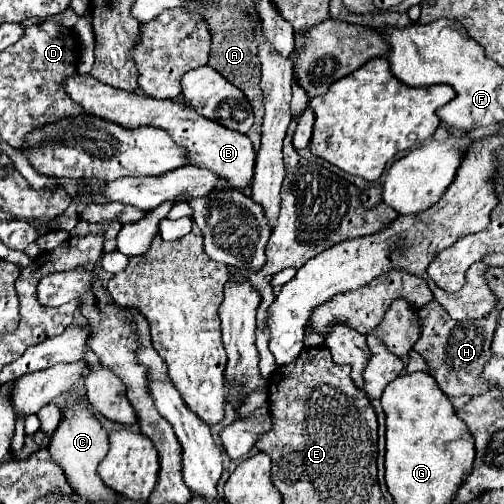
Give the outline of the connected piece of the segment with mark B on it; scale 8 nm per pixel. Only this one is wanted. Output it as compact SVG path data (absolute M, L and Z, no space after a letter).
M73 74L65 82L67 94L81 104L89 114L97 118L107 118L109 122L115 122L123 128L141 128L141 126L153 126L165 130L175 144L191 150L191 164L195 166L211 166L217 174L223 174L223 178L231 178L235 186L247 186L247 182L253 180L253 168L255 168L255 152L253 144L245 134L239 134L235 130L227 130L219 126L217 122L211 122L197 114L195 110L173 102L173 100L151 100L139 92L123 92L115 90L93 76L79 76Z

